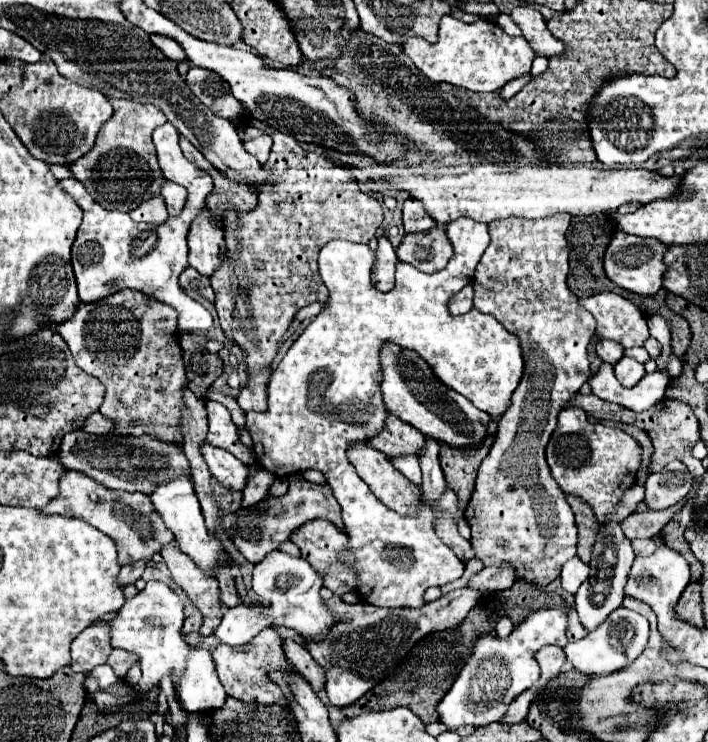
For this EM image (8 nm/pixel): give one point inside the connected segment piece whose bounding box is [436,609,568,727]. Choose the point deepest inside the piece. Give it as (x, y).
(500, 668)

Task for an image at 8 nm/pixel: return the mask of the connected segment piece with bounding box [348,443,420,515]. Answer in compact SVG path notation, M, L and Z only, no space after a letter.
M352 445L348 451L348 459L352 461L352 465L356 467L358 475L368 483L368 487L372 489L372 493L392 511L400 513L400 515L412 515L416 513L418 505L416 501L420 499L420 489L410 483L398 469L394 469L394 465L390 463L388 457L384 457L384 453L380 453L378 449L370 447L370 445Z

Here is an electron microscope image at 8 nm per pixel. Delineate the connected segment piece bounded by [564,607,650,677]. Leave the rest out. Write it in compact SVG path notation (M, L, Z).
M618 607L612 615L608 615L608 619L604 623L600 623L594 631L590 631L584 639L568 643L564 647L564 653L568 657L568 661L580 669L586 675L608 675L618 671L620 667L632 663L646 647L648 641L648 619L642 617L636 611L628 611L626 607Z

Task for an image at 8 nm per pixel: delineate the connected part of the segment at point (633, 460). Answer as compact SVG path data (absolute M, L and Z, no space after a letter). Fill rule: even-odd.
M566 407L558 415L558 427L546 447L546 459L552 469L552 477L564 493L582 497L592 505L598 521L606 521L614 503L634 483L640 467L640 445L622 429L602 423L590 423L580 407Z

